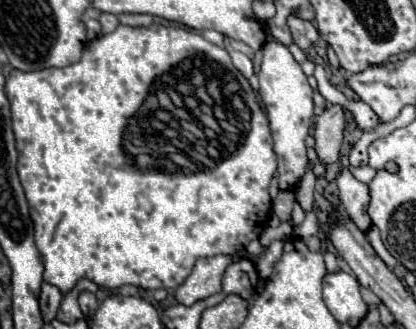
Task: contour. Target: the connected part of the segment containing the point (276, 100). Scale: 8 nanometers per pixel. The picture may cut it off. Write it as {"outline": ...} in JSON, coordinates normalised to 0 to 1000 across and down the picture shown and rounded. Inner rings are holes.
{"outline":[[[644,122],[630,146],[630,207],[620,225],[625,243],[625,286],[635,298],[644,359],[649,359],[649,389],[659,413],[659,456],[668,468],[668,535],[673,535],[673,578],[702,578],[712,553],[731,535],[736,523],[736,413],[750,377],[755,353],[755,316],[750,316],[750,267],[740,255],[736,225],[726,219],[721,195],[707,182],[697,152],[663,128]]]}

